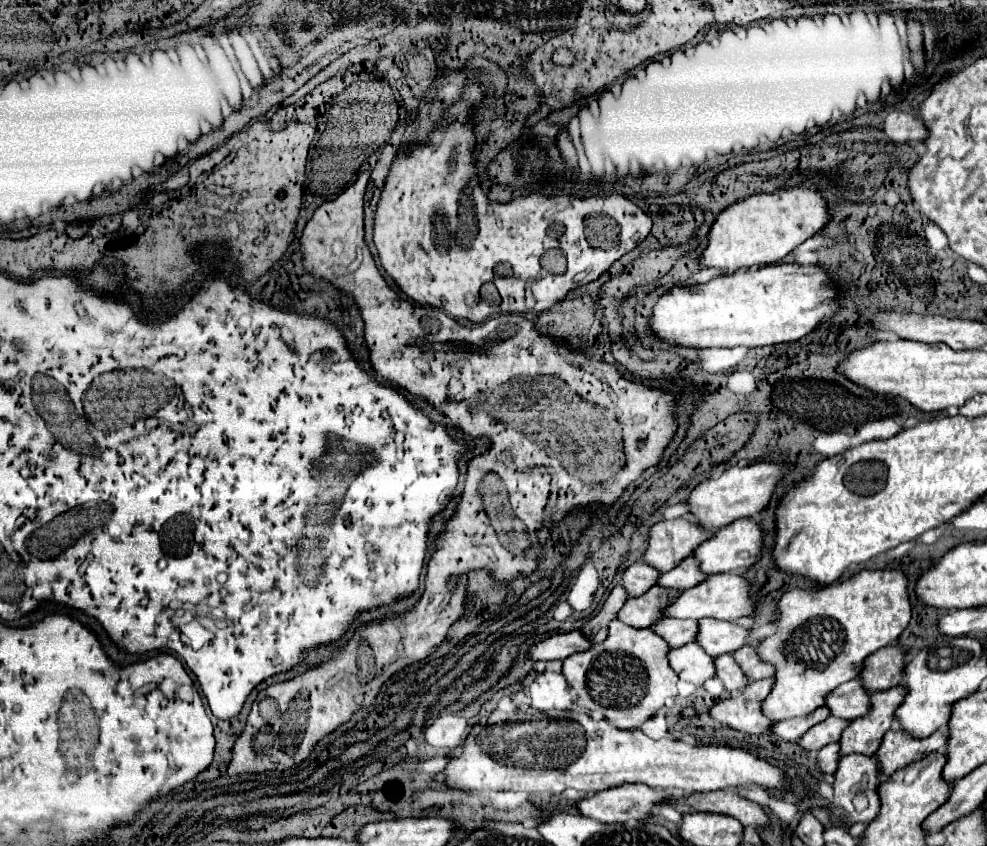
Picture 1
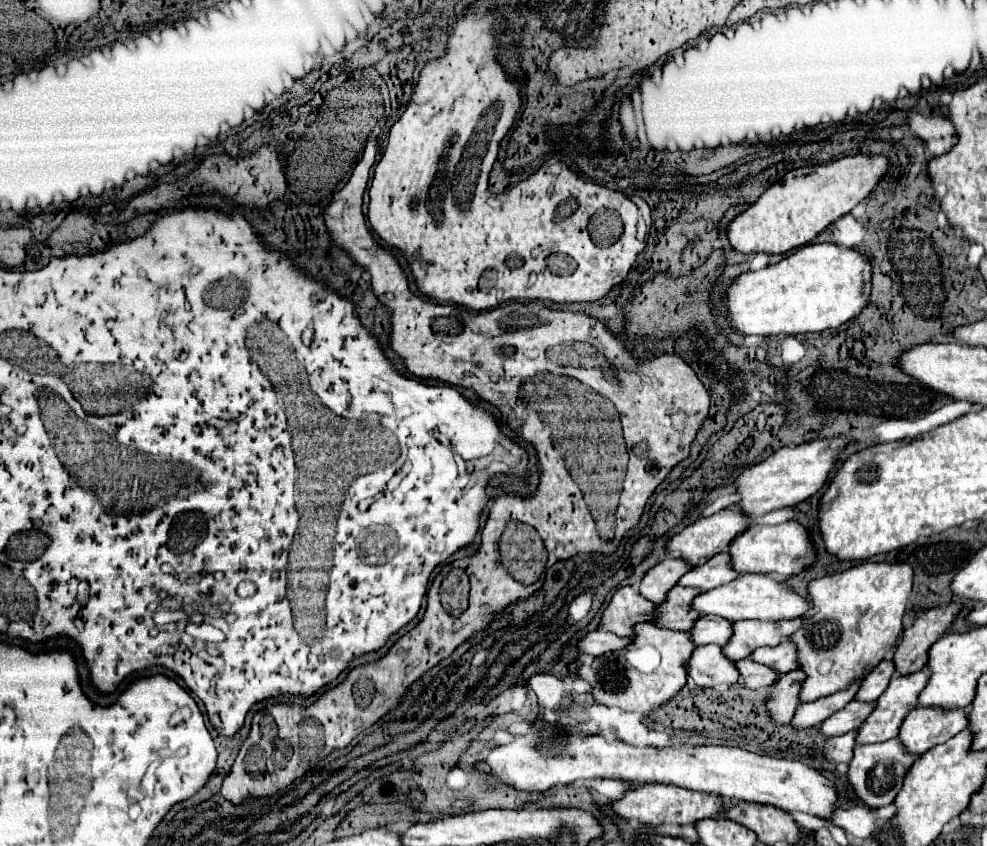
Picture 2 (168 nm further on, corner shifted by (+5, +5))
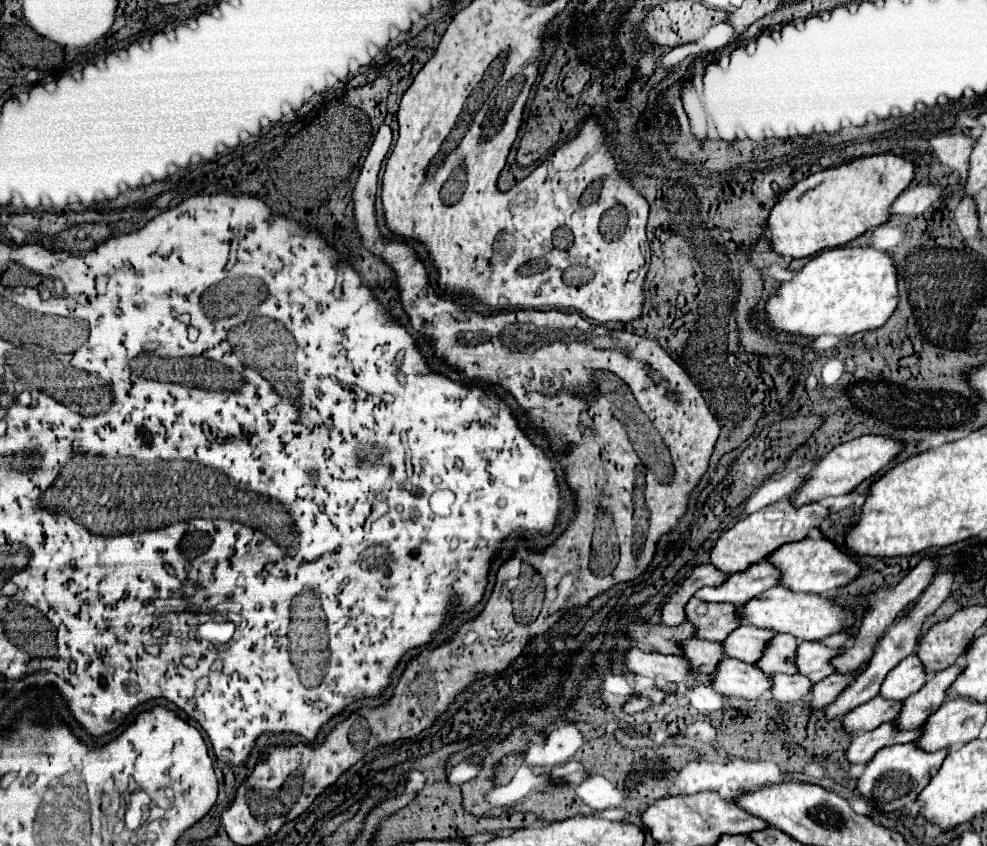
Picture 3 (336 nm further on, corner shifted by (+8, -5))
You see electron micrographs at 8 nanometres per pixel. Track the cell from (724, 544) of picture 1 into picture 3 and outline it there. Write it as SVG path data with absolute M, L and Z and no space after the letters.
M804 537L802 541L786 543L786 545L778 547L776 551L772 551L766 557L766 561L778 569L778 573L780 573L778 585L784 585L790 591L816 593L816 595L832 591L832 589L836 589L840 585L846 585L848 581L852 581L860 573L860 567L856 565L854 557L848 555L846 551L840 551L828 539Z

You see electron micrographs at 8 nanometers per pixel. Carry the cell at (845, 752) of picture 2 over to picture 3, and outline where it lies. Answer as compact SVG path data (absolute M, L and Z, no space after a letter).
M884 723L874 731L854 735L844 755L852 765L868 763L872 759L872 753L876 753L876 749L882 749L884 745L892 745L892 743L910 743L914 741L916 733L918 733L916 729L908 733L896 733L892 729L892 723Z

